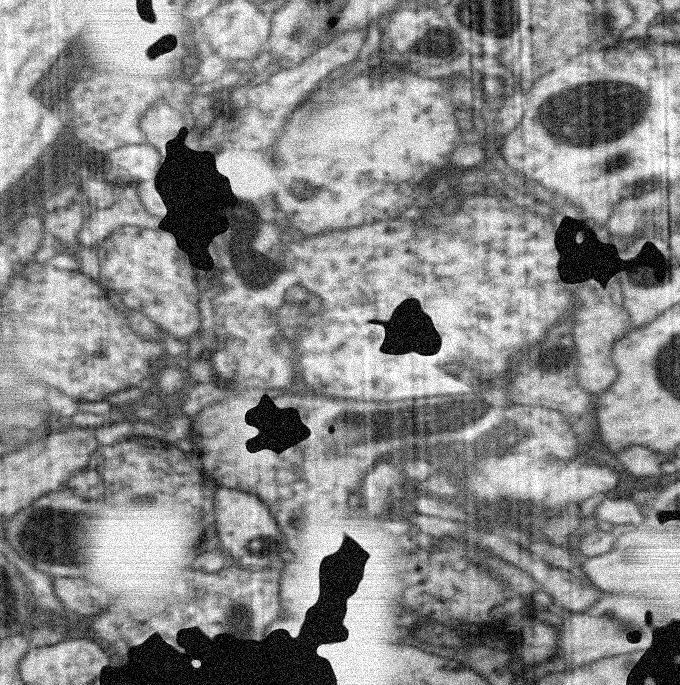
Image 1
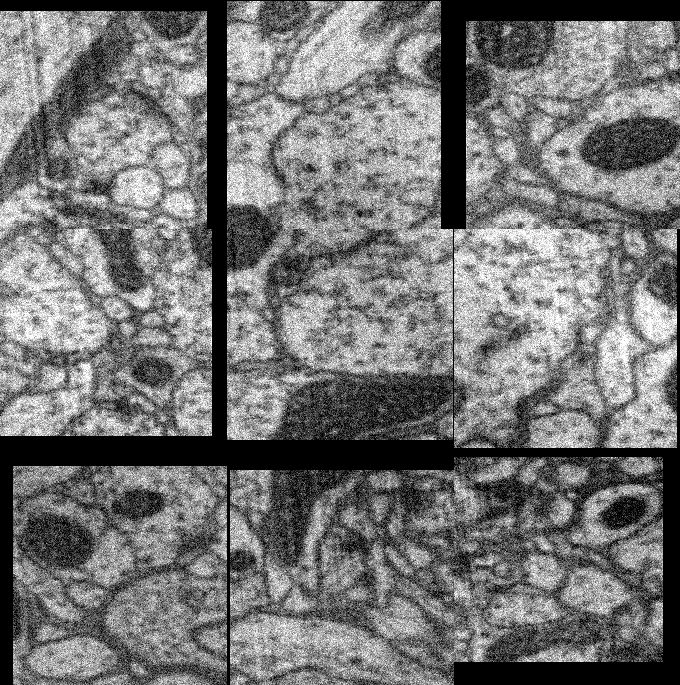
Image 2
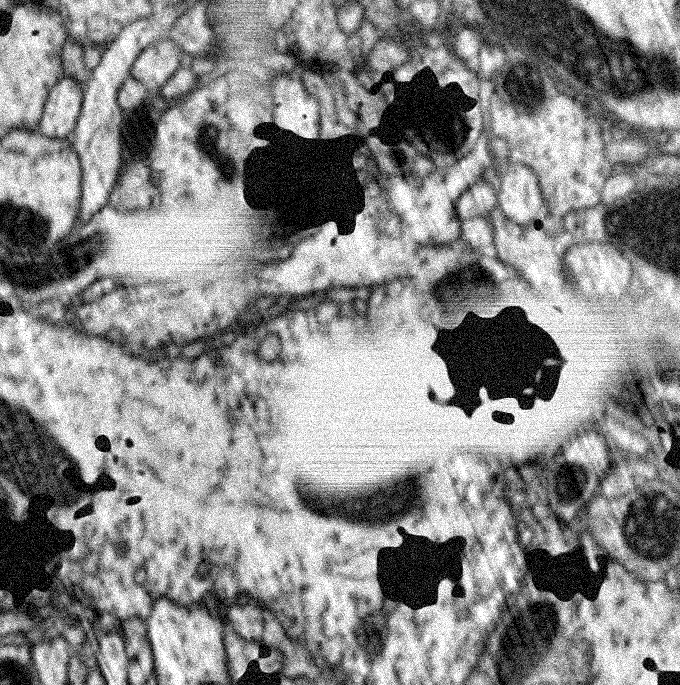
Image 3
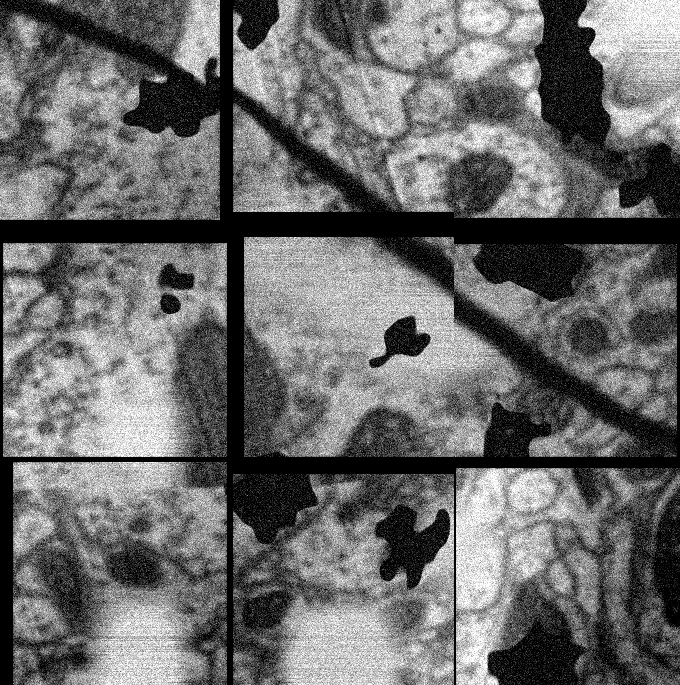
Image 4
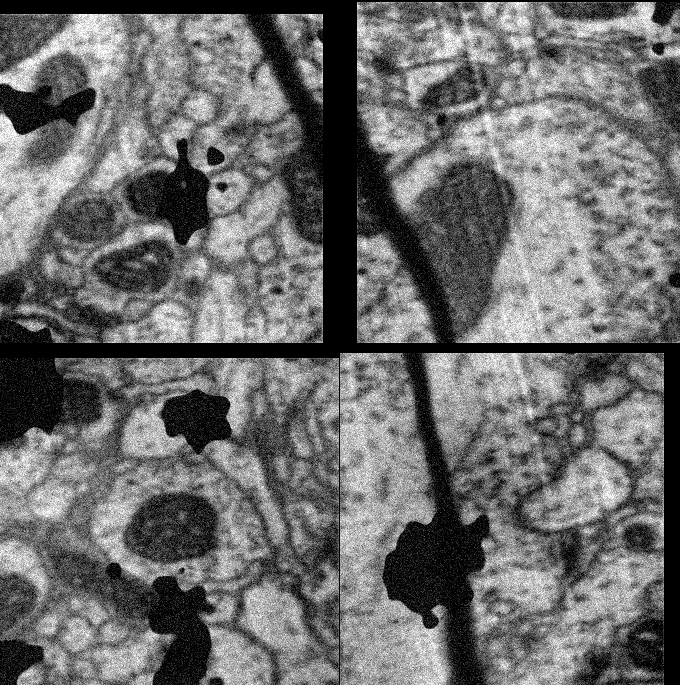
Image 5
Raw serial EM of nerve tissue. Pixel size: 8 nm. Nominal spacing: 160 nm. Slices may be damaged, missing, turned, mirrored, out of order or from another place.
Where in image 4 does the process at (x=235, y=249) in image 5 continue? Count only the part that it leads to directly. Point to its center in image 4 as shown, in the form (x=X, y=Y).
(x=486, y=508)

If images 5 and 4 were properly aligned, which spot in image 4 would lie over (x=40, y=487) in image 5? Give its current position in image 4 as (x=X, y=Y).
(x=603, y=210)

